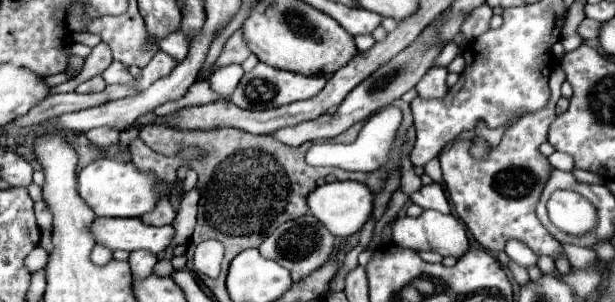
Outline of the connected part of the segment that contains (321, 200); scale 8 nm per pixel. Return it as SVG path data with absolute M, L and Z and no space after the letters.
M346 180L346 182L326 182L322 186L316 186L308 196L306 196L306 204L308 204L308 210L310 214L320 222L324 224L330 234L338 236L338 238L346 238L354 232L358 232L366 220L370 218L370 188L360 184L360 182L352 182L352 180Z

